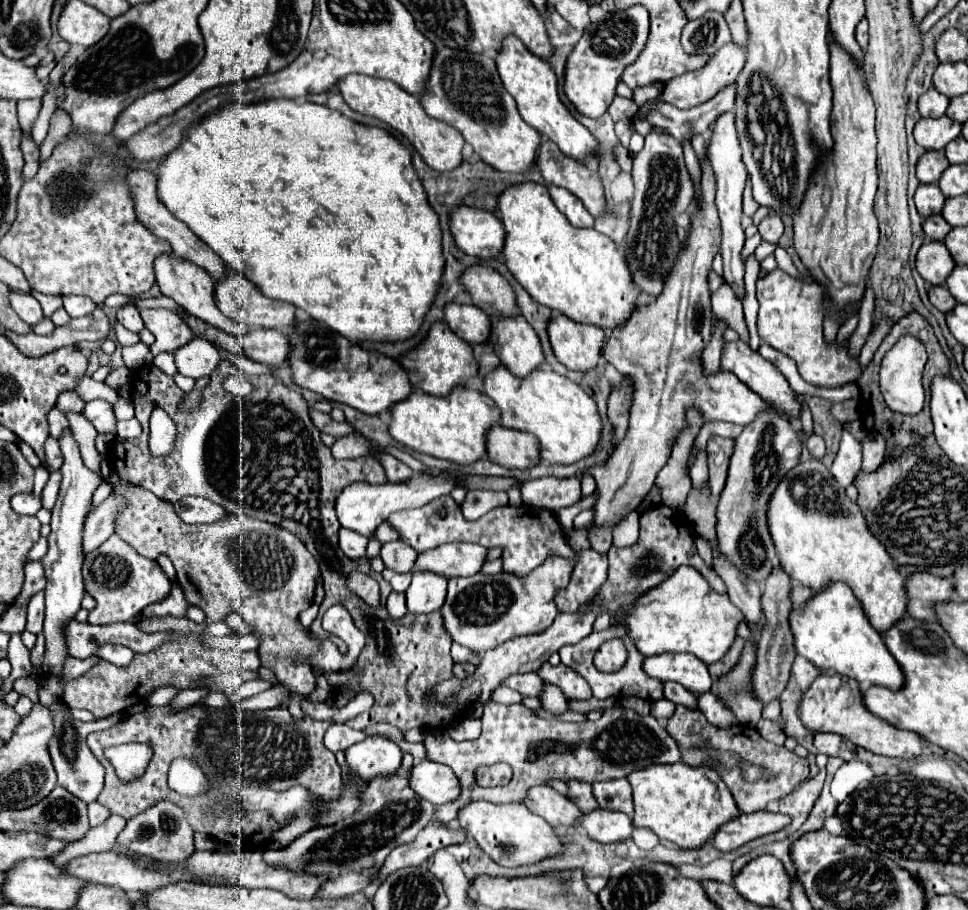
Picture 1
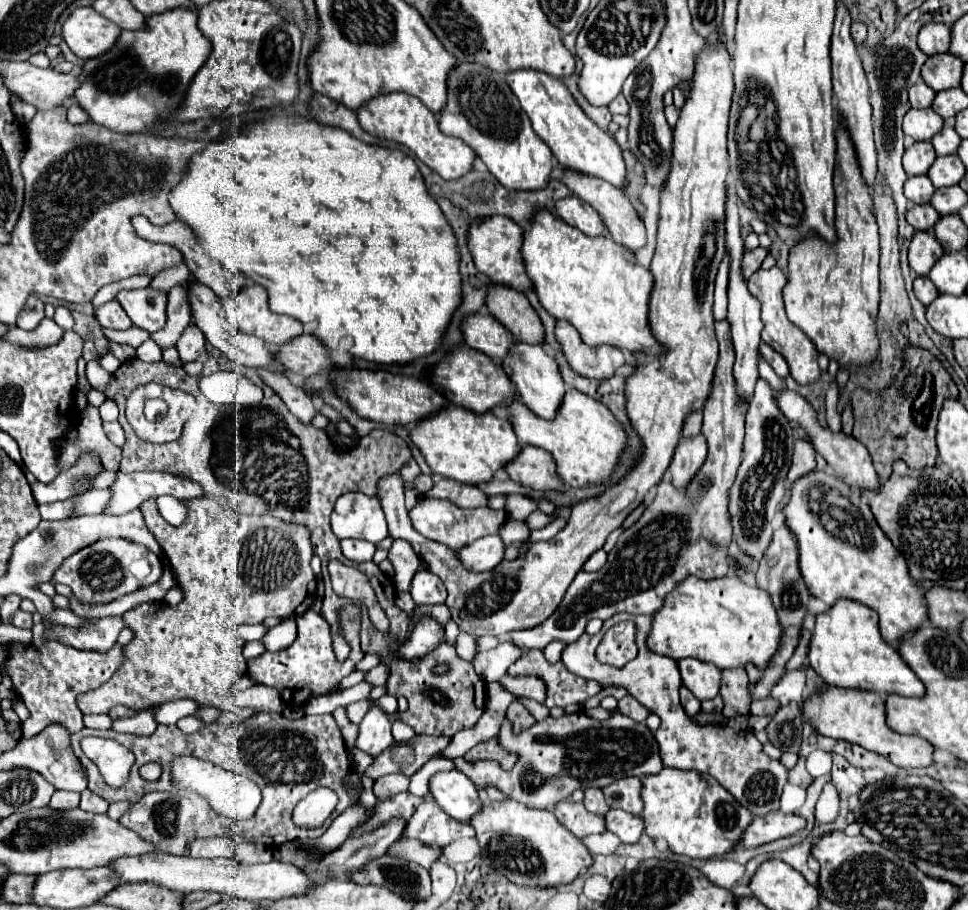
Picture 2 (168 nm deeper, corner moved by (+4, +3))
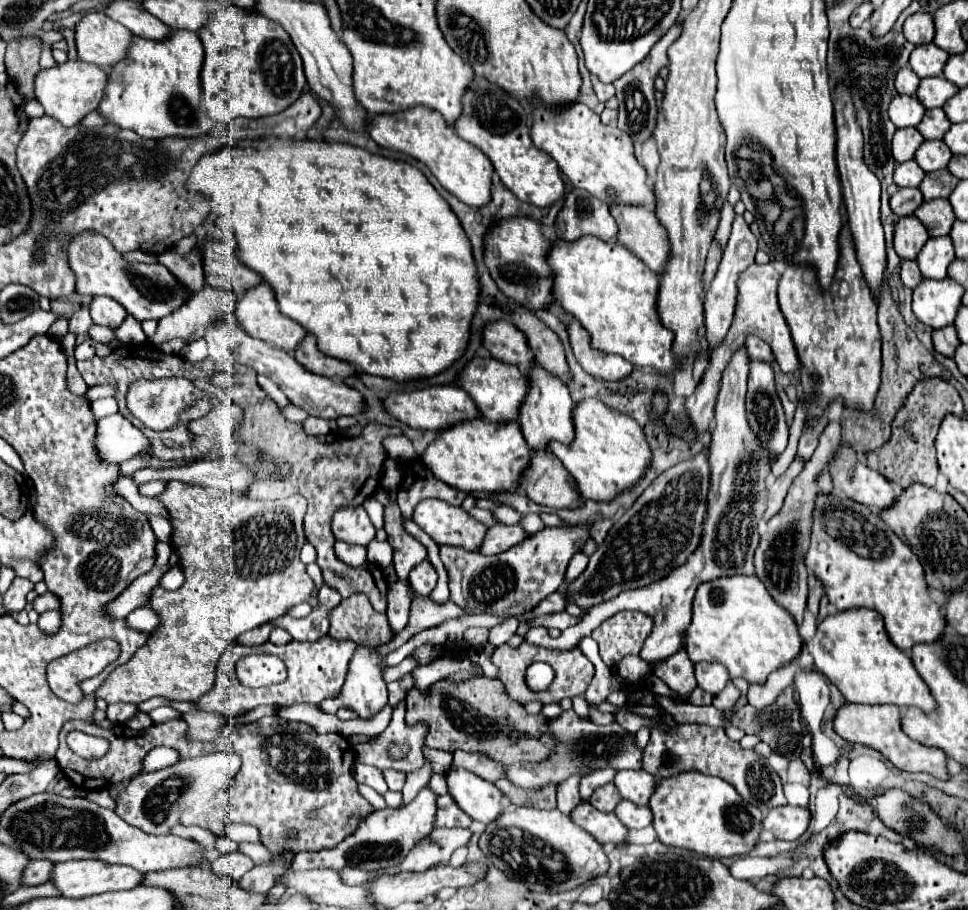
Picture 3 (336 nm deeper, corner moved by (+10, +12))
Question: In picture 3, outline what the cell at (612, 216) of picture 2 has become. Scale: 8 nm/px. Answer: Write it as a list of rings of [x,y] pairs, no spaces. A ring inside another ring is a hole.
[[[610,204],[610,212],[618,224],[616,240],[644,260],[648,268],[662,272],[668,258],[668,240],[654,212],[638,204]]]

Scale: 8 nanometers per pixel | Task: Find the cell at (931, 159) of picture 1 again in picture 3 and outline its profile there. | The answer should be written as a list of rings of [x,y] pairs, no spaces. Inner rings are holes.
[[[900,128],[892,138],[892,154],[896,162],[906,162],[914,158],[914,152],[924,142],[922,134],[916,128]]]

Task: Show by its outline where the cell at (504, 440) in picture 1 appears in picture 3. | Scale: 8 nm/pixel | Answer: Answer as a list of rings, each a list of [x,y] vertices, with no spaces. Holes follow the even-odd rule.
[[[534,452],[520,486],[528,498],[550,508],[578,508],[580,494],[574,478],[550,452]]]

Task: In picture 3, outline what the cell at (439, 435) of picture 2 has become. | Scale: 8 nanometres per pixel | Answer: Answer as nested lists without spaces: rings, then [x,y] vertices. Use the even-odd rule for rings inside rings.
[[[484,418],[466,420],[466,424],[454,424],[446,432],[436,432],[434,440],[420,454],[422,464],[442,482],[464,492],[504,492],[512,484],[518,484],[528,462],[530,448],[516,422],[506,424],[508,430],[500,430],[502,424],[488,422]]]

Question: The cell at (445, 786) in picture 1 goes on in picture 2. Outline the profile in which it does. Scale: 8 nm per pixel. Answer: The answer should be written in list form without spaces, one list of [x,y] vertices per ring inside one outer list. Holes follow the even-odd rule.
[[[456,769],[432,775],[430,791],[436,803],[456,821],[468,823],[476,813],[482,811],[480,793],[474,781]]]

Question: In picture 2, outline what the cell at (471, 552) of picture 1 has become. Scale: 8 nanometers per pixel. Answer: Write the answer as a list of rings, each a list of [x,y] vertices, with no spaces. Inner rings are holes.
[[[500,535],[482,537],[480,541],[474,541],[474,545],[466,545],[458,551],[458,557],[464,561],[464,567],[482,573],[494,569],[504,559],[504,543]]]

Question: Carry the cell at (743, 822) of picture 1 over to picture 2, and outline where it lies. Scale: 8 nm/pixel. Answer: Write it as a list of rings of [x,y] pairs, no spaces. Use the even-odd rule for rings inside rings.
[[[772,811],[764,817],[754,817],[748,833],[744,833],[744,847],[760,847],[764,843],[790,837],[806,827],[806,819],[800,815],[788,815],[782,811]]]

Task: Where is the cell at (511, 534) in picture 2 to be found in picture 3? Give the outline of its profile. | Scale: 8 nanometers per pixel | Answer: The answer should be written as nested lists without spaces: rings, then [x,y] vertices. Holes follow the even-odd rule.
[[[472,508],[472,510],[470,510],[470,516],[474,516],[476,520],[480,520],[480,522],[482,522],[482,524],[486,524],[486,526],[494,526],[494,524],[498,524],[498,520],[492,516],[492,512],[490,512],[490,510]]]

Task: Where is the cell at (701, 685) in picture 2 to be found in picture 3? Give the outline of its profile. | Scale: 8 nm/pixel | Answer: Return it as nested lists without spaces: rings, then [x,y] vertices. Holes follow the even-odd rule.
[[[698,662],[694,668],[696,668],[698,688],[702,688],[706,692],[718,694],[718,692],[722,692],[726,682],[730,680],[730,674],[726,672],[726,666],[718,664],[718,662]]]

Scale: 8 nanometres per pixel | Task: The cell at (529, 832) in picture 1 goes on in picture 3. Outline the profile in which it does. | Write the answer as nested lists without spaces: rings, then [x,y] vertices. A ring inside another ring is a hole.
[[[510,802],[502,808],[502,816],[486,826],[478,844],[484,856],[492,858],[488,862],[506,876],[544,892],[572,890],[608,870],[602,844],[580,826],[574,826],[574,822],[556,808],[540,810]]]

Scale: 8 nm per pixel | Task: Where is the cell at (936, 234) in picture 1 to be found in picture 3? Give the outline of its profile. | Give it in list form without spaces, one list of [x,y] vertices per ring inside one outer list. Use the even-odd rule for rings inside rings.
[[[900,188],[890,196],[890,208],[896,216],[910,216],[924,202],[922,192],[918,188]]]

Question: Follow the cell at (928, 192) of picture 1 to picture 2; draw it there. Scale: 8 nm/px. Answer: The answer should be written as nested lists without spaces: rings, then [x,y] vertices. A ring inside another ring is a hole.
[[[916,175],[908,177],[904,183],[904,195],[908,201],[920,205],[920,203],[930,203],[930,197],[934,193],[934,185],[928,179],[928,175]]]

